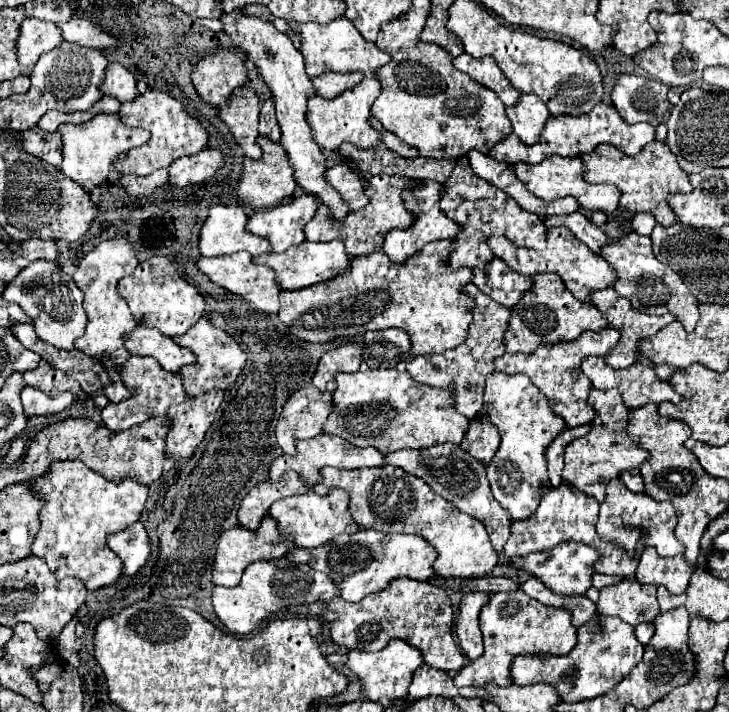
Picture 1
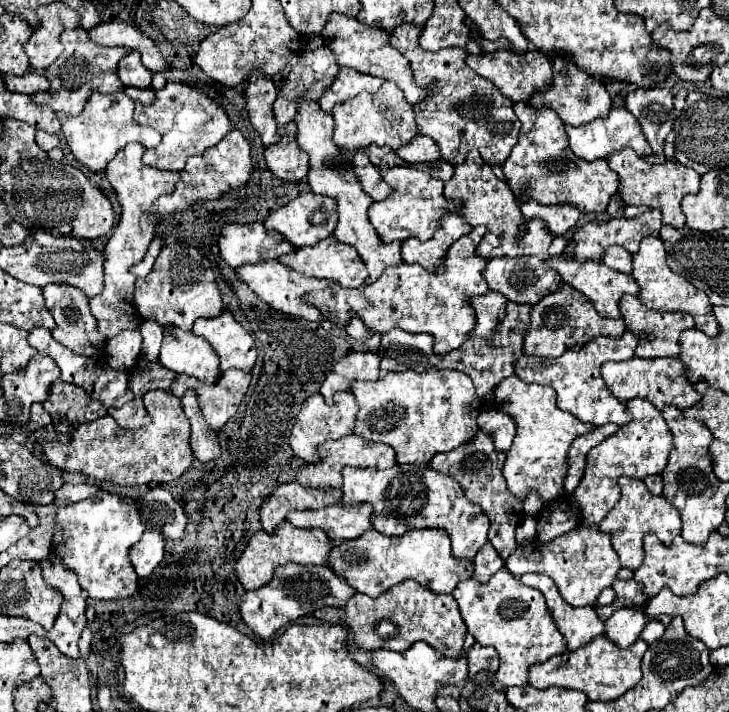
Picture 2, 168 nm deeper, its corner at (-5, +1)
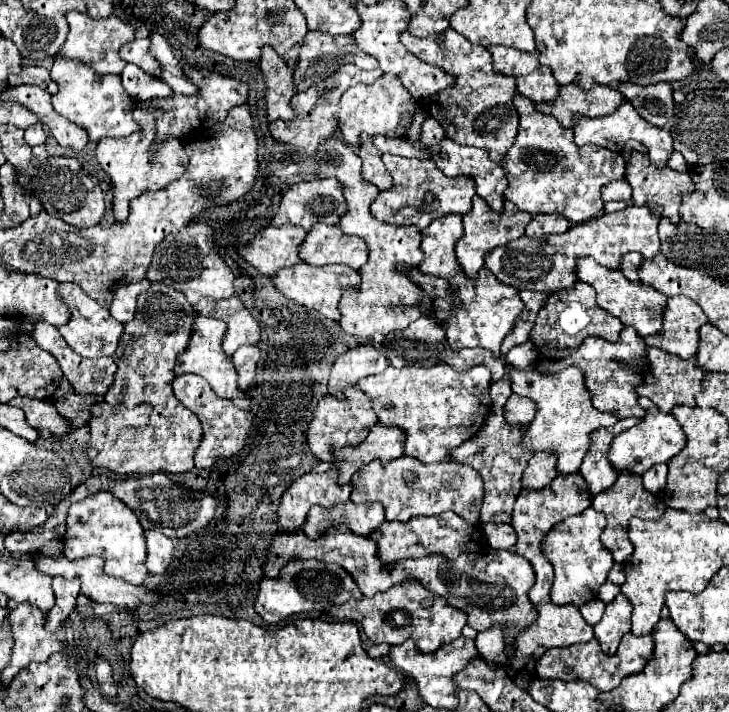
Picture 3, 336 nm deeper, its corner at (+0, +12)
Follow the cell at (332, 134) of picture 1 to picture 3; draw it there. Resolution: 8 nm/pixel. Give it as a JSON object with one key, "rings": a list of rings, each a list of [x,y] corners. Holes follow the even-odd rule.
{"rings":[[[393,72],[383,74],[373,84],[357,84],[343,92],[339,100],[339,112],[337,112],[337,128],[347,144],[355,144],[361,134],[369,136],[391,136],[391,138],[403,138],[415,118],[417,102],[413,96],[405,90],[401,80],[393,76]]]}

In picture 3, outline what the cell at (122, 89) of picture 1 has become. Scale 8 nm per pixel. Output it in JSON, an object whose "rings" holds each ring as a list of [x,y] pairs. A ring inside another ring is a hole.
{"rings":[[[137,38],[137,40],[129,42],[129,44],[125,44],[119,50],[119,54],[121,54],[121,60],[137,64],[143,72],[147,72],[151,76],[159,74],[159,64],[149,52],[149,38]]]}

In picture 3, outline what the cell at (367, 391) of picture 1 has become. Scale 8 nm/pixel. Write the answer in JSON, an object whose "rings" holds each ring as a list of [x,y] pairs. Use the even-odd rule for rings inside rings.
{"rings":[[[441,362],[431,368],[405,366],[397,370],[391,366],[385,374],[361,378],[357,388],[373,400],[379,424],[397,426],[405,432],[405,454],[421,462],[447,462],[449,450],[469,440],[489,414],[489,378],[491,374],[485,366],[457,372]]]}

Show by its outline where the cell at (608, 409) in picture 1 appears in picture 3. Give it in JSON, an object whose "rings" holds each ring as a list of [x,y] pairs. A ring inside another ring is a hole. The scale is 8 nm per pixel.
{"rings":[[[639,398],[639,406],[643,406],[643,410],[645,410],[645,418],[641,420],[641,424],[633,426],[633,428],[621,432],[617,438],[613,438],[611,450],[607,454],[611,466],[617,472],[627,468],[633,474],[643,474],[651,466],[671,460],[685,446],[685,434],[671,414],[657,410],[657,406],[653,406],[653,402],[649,398]]]}

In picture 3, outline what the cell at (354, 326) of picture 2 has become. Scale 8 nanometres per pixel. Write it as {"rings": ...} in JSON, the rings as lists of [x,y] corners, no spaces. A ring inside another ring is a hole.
{"rings":[[[337,136],[325,138],[317,148],[315,160],[319,164],[319,168],[317,168],[319,178],[337,178],[343,184],[347,212],[339,220],[341,232],[355,234],[355,236],[363,238],[369,248],[369,260],[359,270],[361,272],[361,288],[357,288],[357,292],[345,292],[345,296],[341,298],[341,320],[339,320],[341,328],[347,334],[361,336],[361,338],[369,338],[375,332],[385,336],[393,330],[407,328],[409,322],[413,322],[421,316],[421,312],[417,308],[417,304],[421,300],[421,290],[407,276],[399,274],[395,270],[395,264],[405,262],[411,266],[419,266],[419,262],[423,260],[423,252],[419,248],[419,242],[421,242],[419,230],[415,226],[389,226],[389,224],[373,218],[369,204],[377,198],[379,188],[369,184],[361,176],[361,158],[341,138],[337,138]]]}

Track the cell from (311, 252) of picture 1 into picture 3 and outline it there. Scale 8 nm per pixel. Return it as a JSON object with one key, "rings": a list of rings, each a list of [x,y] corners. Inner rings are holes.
{"rings":[[[315,224],[307,238],[301,242],[299,254],[311,266],[345,264],[361,268],[367,262],[367,246],[357,236],[343,234],[337,226]]]}

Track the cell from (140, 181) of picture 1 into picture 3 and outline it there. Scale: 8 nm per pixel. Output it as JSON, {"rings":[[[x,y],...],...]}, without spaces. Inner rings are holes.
{"rings":[[[137,102],[135,104],[135,112],[133,118],[137,120],[137,124],[141,126],[141,130],[137,134],[125,136],[125,138],[101,138],[95,150],[95,156],[101,164],[101,168],[109,174],[111,182],[113,182],[113,214],[117,222],[125,222],[129,216],[129,202],[145,192],[157,192],[161,188],[165,188],[167,184],[171,184],[173,180],[179,180],[187,168],[187,154],[183,150],[183,142],[181,140],[169,140],[165,144],[165,148],[155,156],[149,158],[147,148],[155,138],[155,118],[153,112],[149,112],[151,106],[145,102]]]}

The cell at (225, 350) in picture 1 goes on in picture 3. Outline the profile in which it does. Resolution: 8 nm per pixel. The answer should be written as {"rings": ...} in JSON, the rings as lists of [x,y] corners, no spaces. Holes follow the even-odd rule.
{"rings":[[[231,296],[227,300],[201,298],[199,304],[193,308],[197,314],[217,318],[217,320],[223,320],[227,324],[227,332],[223,338],[223,350],[227,352],[227,356],[233,356],[233,352],[239,346],[259,342],[261,328],[237,296]]]}

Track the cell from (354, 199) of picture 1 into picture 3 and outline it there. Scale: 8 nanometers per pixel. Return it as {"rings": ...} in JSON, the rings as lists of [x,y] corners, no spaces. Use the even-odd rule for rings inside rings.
{"rings":[[[361,136],[361,144],[359,144],[357,154],[363,160],[363,178],[365,180],[375,184],[379,190],[387,190],[389,186],[393,186],[393,180],[391,180],[385,164],[381,162],[379,150],[373,146],[369,136]]]}

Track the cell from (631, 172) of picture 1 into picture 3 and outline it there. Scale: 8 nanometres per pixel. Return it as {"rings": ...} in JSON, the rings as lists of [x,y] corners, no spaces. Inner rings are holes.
{"rings":[[[631,152],[627,166],[625,166],[625,180],[631,184],[633,188],[633,204],[635,206],[643,206],[647,202],[655,202],[663,208],[663,216],[669,218],[673,224],[677,224],[679,218],[679,204],[681,204],[681,196],[687,192],[693,192],[695,184],[691,180],[689,174],[681,174],[677,170],[671,170],[669,166],[665,168],[657,168],[651,164],[647,154],[639,154],[639,152]]]}

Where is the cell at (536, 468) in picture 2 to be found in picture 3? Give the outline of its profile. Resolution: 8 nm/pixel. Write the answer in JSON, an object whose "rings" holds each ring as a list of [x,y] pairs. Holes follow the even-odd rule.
{"rings":[[[507,368],[509,372],[509,380],[511,380],[511,392],[531,398],[535,402],[535,418],[531,420],[531,424],[527,426],[525,434],[523,434],[523,448],[529,448],[529,452],[537,454],[541,450],[549,450],[555,452],[557,456],[557,464],[555,470],[557,474],[573,474],[577,472],[587,448],[589,448],[589,434],[597,428],[603,426],[613,426],[617,422],[615,416],[611,414],[603,414],[599,410],[593,408],[593,404],[589,404],[589,394],[583,388],[583,378],[581,378],[581,370],[579,368],[565,368],[561,372],[557,372],[555,376],[549,374],[539,374],[537,370],[515,370],[515,368]]]}

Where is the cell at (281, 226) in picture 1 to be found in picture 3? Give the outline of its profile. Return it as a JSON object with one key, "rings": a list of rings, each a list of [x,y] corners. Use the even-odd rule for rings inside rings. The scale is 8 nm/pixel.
{"rings":[[[325,178],[325,180],[297,182],[285,192],[281,206],[271,224],[273,226],[293,224],[293,226],[301,226],[301,228],[305,228],[305,232],[309,232],[313,228],[313,224],[317,224],[319,220],[325,224],[337,224],[339,218],[343,216],[343,212],[345,212],[345,198],[343,198],[341,184],[337,180]]]}

